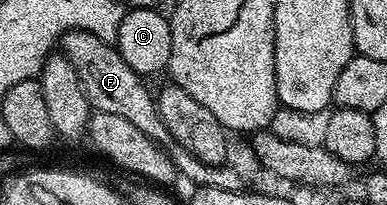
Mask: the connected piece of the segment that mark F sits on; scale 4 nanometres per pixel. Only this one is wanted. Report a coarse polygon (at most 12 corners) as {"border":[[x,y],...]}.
{"border":[[61,38],[92,110],[121,115],[167,147],[152,90],[112,42]]}

